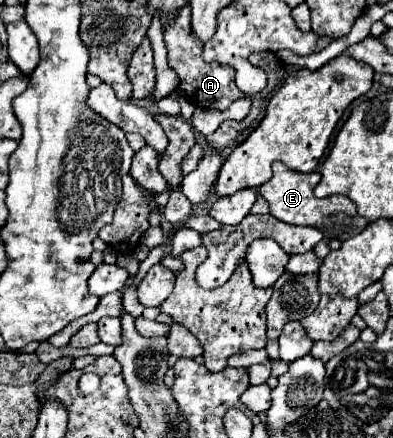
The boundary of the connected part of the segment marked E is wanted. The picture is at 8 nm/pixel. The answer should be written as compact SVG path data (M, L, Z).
M281 161L273 163L273 177L259 187L259 193L269 203L269 213L277 217L283 223L291 225L307 225L323 231L327 239L339 239L345 241L357 233L361 233L367 227L367 221L357 215L355 203L345 195L331 195L325 199L317 199L313 195L313 187L321 179L319 171L313 173L299 173L293 169L287 169Z

